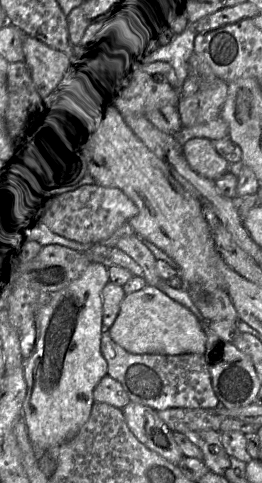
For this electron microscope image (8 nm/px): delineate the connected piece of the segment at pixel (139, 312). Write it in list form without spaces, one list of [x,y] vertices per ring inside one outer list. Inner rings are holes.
[[[145,286],[125,295],[109,334],[115,343],[132,354],[204,354],[207,340],[200,319],[155,286]]]

